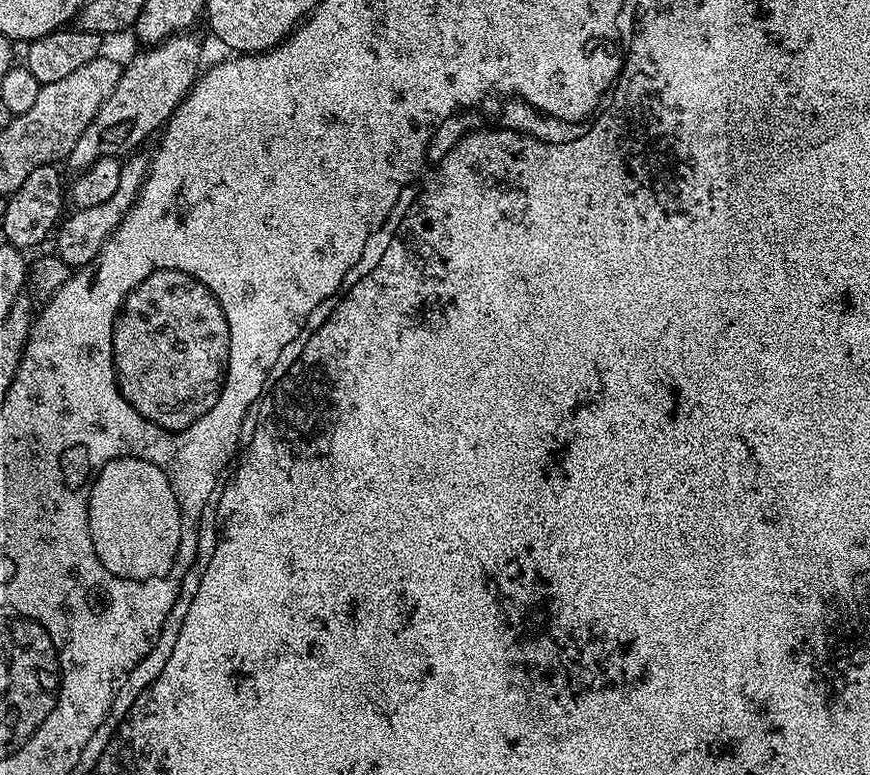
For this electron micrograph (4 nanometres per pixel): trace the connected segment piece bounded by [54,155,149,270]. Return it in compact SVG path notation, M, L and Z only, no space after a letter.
M135 156L128 158L133 158L133 160L125 159L121 163L122 178L118 178L118 190L114 190L114 198L109 198L107 202L101 202L98 206L76 208L61 219L54 233L54 241L56 240L54 252L62 258L62 262L68 264L69 269L75 270L84 267L85 264L90 264L108 241L110 234L124 220L124 215L136 205L144 180L148 177L149 161Z

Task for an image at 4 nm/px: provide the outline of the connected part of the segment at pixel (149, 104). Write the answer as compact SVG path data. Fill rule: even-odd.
M192 34L169 36L158 44L145 47L140 50L144 52L123 65L114 94L102 102L90 126L82 130L71 154L66 157L66 164L83 170L104 156L123 157L136 150L131 148L138 147L151 132L159 133L167 125L172 119L172 111L182 103L201 71L200 44L188 35Z

